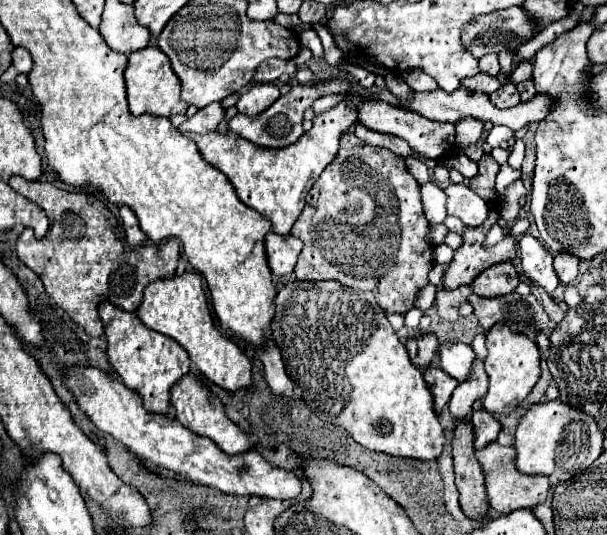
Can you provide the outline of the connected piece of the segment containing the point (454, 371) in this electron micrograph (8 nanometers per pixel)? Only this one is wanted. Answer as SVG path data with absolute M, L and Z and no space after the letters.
M445 343L439 347L439 367L457 381L465 381L473 369L475 353L465 343Z

